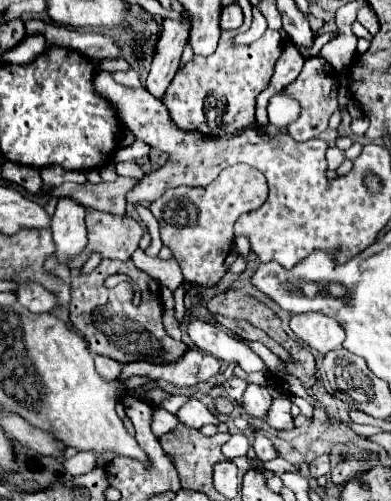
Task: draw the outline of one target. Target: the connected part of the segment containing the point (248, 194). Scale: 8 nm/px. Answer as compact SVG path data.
M248 164L226 168L208 188L178 186L166 190L150 204L162 232L162 242L174 252L186 282L194 286L214 286L226 274L224 260L234 246L234 222L242 212L256 210L268 196L268 184L260 170Z

